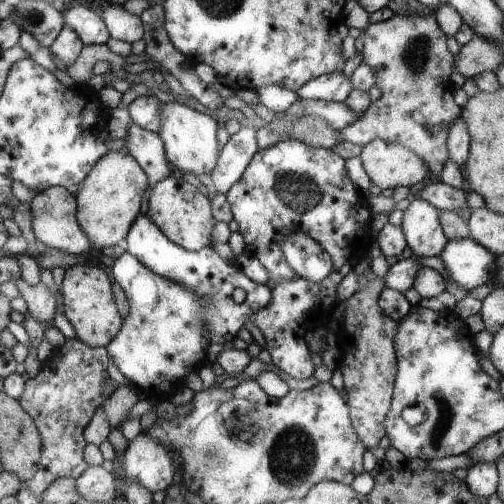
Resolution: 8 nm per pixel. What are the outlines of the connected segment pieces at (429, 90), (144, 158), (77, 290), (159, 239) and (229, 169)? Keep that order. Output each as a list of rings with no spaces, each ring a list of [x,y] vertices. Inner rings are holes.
[[[394,15],[381,23],[372,23],[365,33],[364,48],[359,59],[364,61],[375,74],[375,86],[381,89],[380,99],[370,106],[339,133],[342,141],[352,142],[356,146],[366,146],[376,139],[400,145],[415,152],[427,166],[432,180],[441,180],[442,168],[449,158],[447,136],[452,123],[461,116],[461,108],[454,102],[456,91],[450,80],[453,69],[453,55],[446,47],[447,36],[439,27],[437,18],[432,15],[409,16]]]
[[[133,123],[126,138],[129,154],[146,171],[150,184],[172,176],[175,170],[166,158],[165,146],[158,133]]]
[[[78,265],[65,270],[62,283],[65,316],[72,324],[77,338],[89,347],[105,347],[110,344],[118,336],[120,326],[123,326],[120,310],[116,310],[118,303],[115,301],[112,282],[104,269],[100,265]]]
[[[141,215],[135,218],[134,224],[128,231],[123,242],[124,250],[135,255],[144,266],[163,277],[180,281],[187,289],[192,289],[201,299],[207,300],[207,306],[203,307],[203,317],[207,324],[207,335],[212,337],[213,344],[229,344],[237,338],[238,331],[249,321],[249,316],[267,307],[271,303],[271,288],[253,280],[250,280],[233,262],[228,265],[214,251],[213,247],[200,249],[199,251],[187,251],[171,241],[160,230],[156,223],[153,223],[148,215]],[[236,287],[242,288],[246,298],[242,303],[237,304],[232,299],[232,291]]]
[[[242,124],[236,134],[230,135],[219,158],[219,164],[210,173],[212,189],[225,195],[238,182],[254,155],[259,151],[257,130],[250,124]]]

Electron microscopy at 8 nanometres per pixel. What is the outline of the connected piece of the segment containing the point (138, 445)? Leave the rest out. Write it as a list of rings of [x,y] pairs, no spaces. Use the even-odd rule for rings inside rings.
[[[140,433],[128,442],[124,454],[126,482],[136,481],[152,494],[166,488],[174,480],[174,462],[170,450],[156,437]]]

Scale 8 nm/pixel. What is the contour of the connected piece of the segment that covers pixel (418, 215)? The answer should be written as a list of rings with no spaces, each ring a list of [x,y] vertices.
[[[411,199],[401,226],[407,237],[408,254],[419,259],[438,257],[448,244],[440,210],[424,199]]]

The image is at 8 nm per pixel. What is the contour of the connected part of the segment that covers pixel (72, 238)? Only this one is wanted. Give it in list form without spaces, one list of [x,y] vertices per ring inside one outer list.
[[[50,187],[39,192],[30,202],[32,232],[41,247],[50,246],[68,254],[84,254],[94,250],[79,225],[78,200],[64,187]]]

